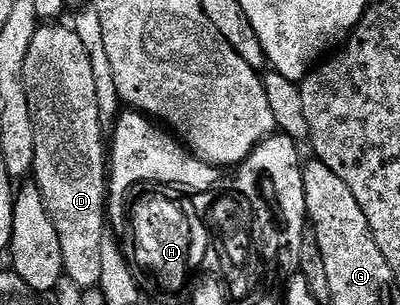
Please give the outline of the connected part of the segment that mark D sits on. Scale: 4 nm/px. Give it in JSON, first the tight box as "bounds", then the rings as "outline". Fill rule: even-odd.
{"bounds":[24,25,108,289],"outline":[[[60,25],[39,26],[37,33],[32,37],[32,45],[28,45],[28,57],[24,59],[24,85],[28,93],[28,109],[32,109],[32,125],[36,129],[36,161],[32,172],[32,179],[43,195],[44,205],[47,207],[48,217],[59,234],[60,248],[63,253],[63,269],[65,278],[71,279],[79,289],[97,288],[100,281],[100,251],[101,238],[108,229],[108,143],[102,134],[104,128],[100,121],[100,105],[96,105],[96,81],[92,77],[92,61],[88,57],[88,49],[80,41],[78,34],[69,26]]]}

